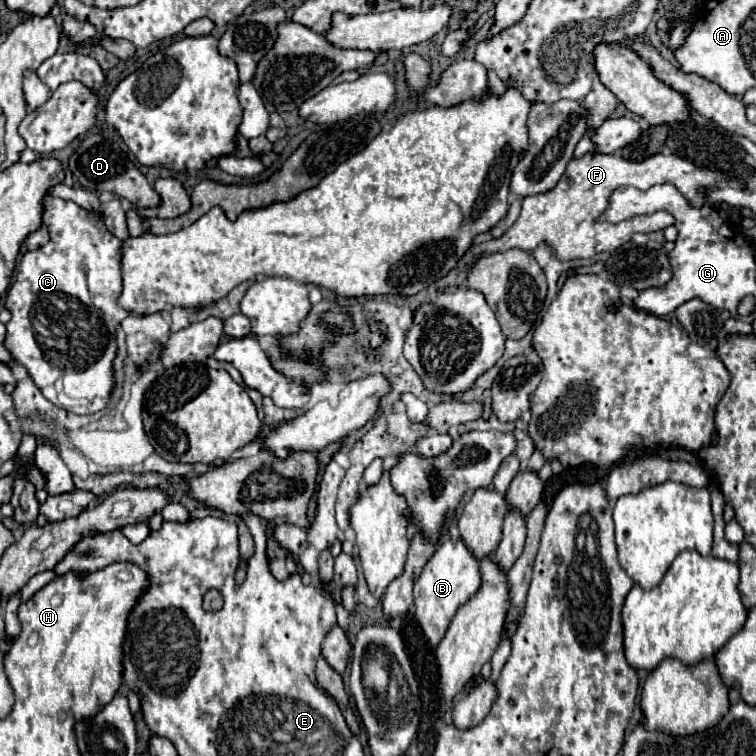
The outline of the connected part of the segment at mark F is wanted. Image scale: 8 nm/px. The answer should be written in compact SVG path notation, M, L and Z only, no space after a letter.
M587 153L581 159L573 159L563 173L561 181L555 185L555 189L547 191L545 195L531 195L523 199L523 209L519 219L499 237L493 241L485 243L473 243L471 249L459 259L457 267L447 273L439 281L439 287L453 287L465 283L465 277L471 269L473 257L479 253L495 253L495 251L507 251L513 247L521 247L523 251L533 251L541 243L549 243L557 257L561 261L571 261L571 259L591 259L593 255L601 251L615 251L621 247L625 241L631 239L633 233L651 233L665 229L675 223L675 217L667 211L655 211L651 215L637 215L621 223L607 223L599 221L599 215L607 211L607 201L615 189L621 187L637 187L641 191L647 191L651 185L657 183L671 183L691 201L691 205L699 207L707 203L707 189L719 185L725 181L727 175L723 171L715 171L709 167L697 167L685 157L679 157L675 153L663 155L655 153L643 161L629 161L623 157L615 155L599 155L599 153Z

